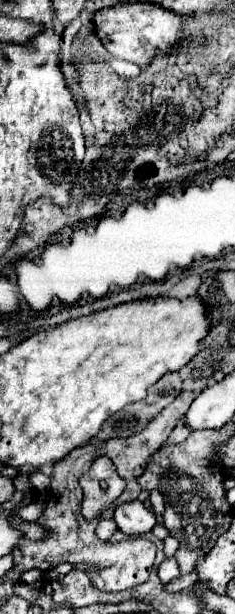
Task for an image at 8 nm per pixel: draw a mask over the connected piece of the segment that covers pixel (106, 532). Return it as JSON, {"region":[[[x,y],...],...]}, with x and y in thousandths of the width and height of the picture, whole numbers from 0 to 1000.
{"region":[[[430,845],[409,862],[417,876],[455,881],[498,863],[498,857],[481,845]]]}

